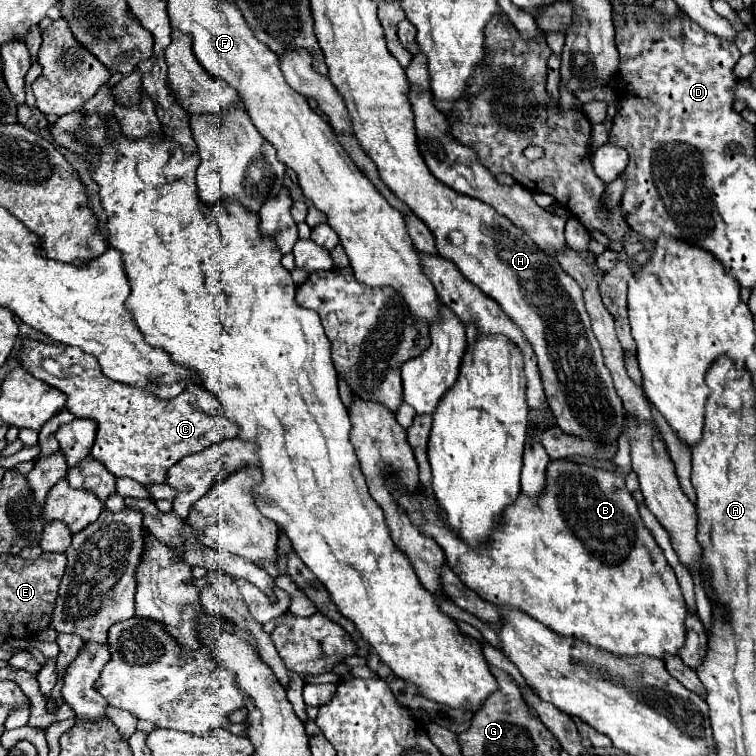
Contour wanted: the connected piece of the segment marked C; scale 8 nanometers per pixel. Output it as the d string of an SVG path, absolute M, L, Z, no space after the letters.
M29 337L21 339L21 349L17 351L17 361L33 377L63 391L67 395L67 409L75 417L97 421L97 437L95 437L95 445L91 449L91 457L97 459L99 463L103 463L109 469L109 473L115 477L131 477L131 479L139 481L141 485L165 483L167 469L171 465L175 465L179 459L183 459L189 453L199 453L217 441L231 439L239 431L239 427L235 423L231 423L229 419L227 419L227 423L223 423L225 415L221 415L217 397L211 391L205 391L205 387L201 387L197 383L189 383L185 387L185 391L181 395L177 395L175 399L159 399L155 395L153 385L133 387L133 385L125 385L125 383L105 377L101 373L97 359L83 353L81 349L63 345L55 347L55 345L47 345L47 343L29 339Z

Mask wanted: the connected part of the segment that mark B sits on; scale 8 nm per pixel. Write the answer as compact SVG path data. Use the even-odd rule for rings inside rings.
M625 433L619 439L613 463L619 467L619 473L609 473L589 465L575 465L563 459L551 461L547 467L545 495L541 495L541 499L525 499L525 495L519 495L517 503L513 503L513 507L505 513L505 527L495 531L493 539L481 547L481 551L469 551L465 543L457 541L457 537L453 537L453 533L437 517L437 509L427 503L423 493L419 493L417 499L409 499L409 495L393 483L393 495L397 503L401 503L401 507L405 507L417 523L421 523L421 531L441 545L447 563L457 571L457 577L481 599L495 605L517 607L531 617L537 617L555 633L575 637L617 657L647 655L665 659L667 655L677 655L685 645L687 605L673 569L649 529L643 525L635 499L625 489L625 475L631 471L631 441Z

